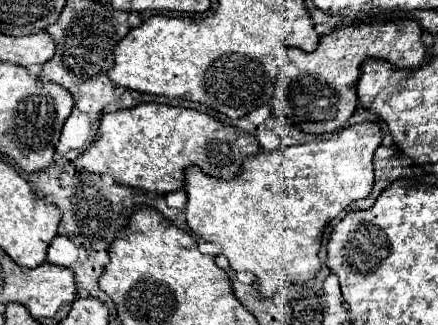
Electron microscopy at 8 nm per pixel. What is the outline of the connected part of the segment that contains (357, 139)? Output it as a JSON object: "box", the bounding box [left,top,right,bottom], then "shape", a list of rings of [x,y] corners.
{"box":[184,122,382,296],"shape":[[[360,122],[344,128],[326,140],[312,140],[300,146],[276,148],[274,152],[260,152],[248,156],[238,176],[230,180],[218,180],[204,174],[198,166],[184,170],[184,190],[188,194],[186,224],[198,236],[222,246],[222,254],[228,258],[232,270],[252,272],[258,280],[262,296],[272,296],[278,288],[288,284],[304,284],[320,270],[320,238],[326,224],[338,216],[354,200],[368,198],[374,186],[374,150],[382,144],[382,130],[376,122]]]}

